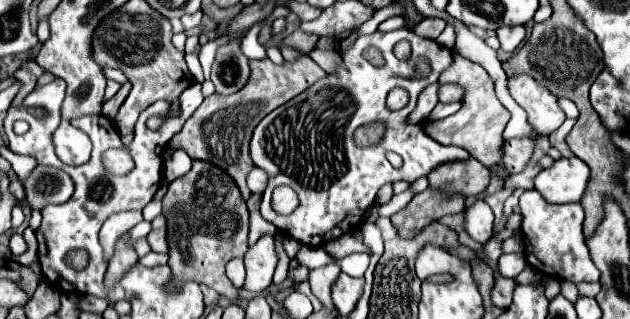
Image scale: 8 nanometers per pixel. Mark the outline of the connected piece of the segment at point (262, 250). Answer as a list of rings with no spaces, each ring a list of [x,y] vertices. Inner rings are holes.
[[[261,235],[261,239],[245,253],[247,277],[243,289],[253,293],[265,291],[269,287],[269,279],[273,277],[275,267],[277,267],[275,241],[271,235]]]

